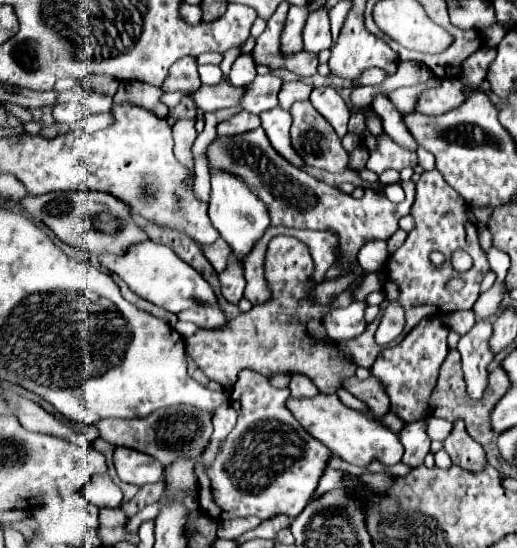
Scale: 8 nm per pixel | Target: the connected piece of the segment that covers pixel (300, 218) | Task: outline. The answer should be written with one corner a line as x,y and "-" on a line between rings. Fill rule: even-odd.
262,127
230,137
218,135
208,145
206,159
208,159
208,169
220,167
220,171
232,171
232,175
244,179
250,191
266,203
272,225
294,227
294,229
334,229
340,235
340,243
342,243
344,271
348,269
350,263
356,261
358,251
368,241
388,239
398,231
398,219
410,213
410,207
415,199
416,184
412,181
404,181
406,199
402,203
392,203
384,193
378,193
372,187
366,189
362,199
354,199
352,195
342,193
324,181
318,181
306,171
292,167
268,143
268,137

